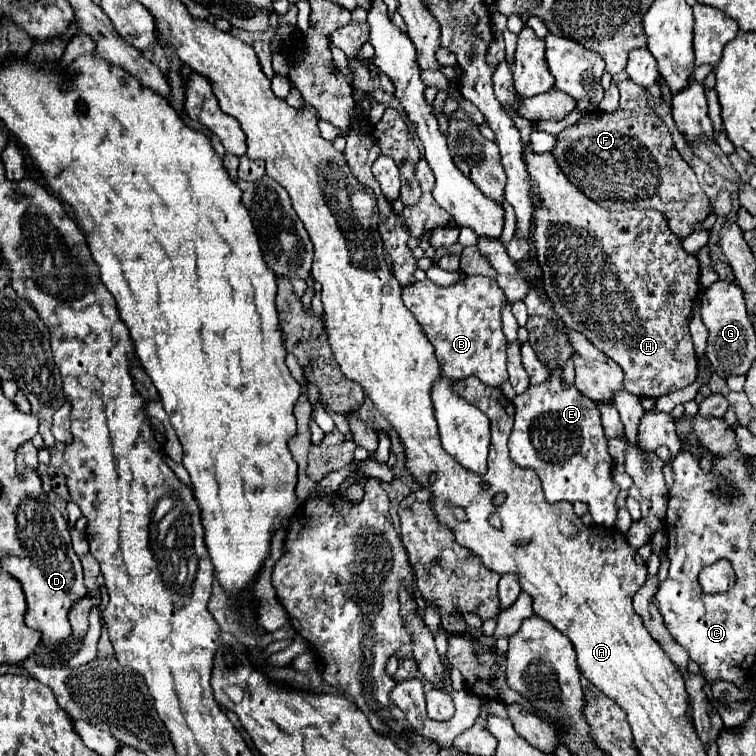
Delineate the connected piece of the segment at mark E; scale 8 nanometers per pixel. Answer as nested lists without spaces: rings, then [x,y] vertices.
[[[559,366],[549,370],[545,382],[529,386],[521,396],[515,396],[513,406],[515,426],[509,438],[513,462],[537,472],[549,502],[583,502],[589,506],[595,524],[611,528],[617,518],[615,498],[619,486],[611,478],[613,460],[607,452],[607,438],[597,406],[575,384],[561,380]]]

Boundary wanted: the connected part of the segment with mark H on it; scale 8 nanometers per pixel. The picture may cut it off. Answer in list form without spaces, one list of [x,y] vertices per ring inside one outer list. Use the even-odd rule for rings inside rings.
[[[527,146],[525,164],[527,164],[529,176],[535,180],[535,186],[537,186],[537,192],[541,196],[541,204],[543,204],[543,208],[539,208],[539,220],[535,224],[535,248],[537,248],[537,258],[539,258],[539,264],[543,270],[543,290],[545,290],[547,298],[553,302],[551,308],[555,312],[555,318],[559,318],[567,330],[575,330],[575,332],[583,334],[595,348],[599,348],[605,356],[609,356],[611,360],[615,360],[623,368],[625,390],[629,394],[635,394],[639,398],[643,398],[643,396],[659,398],[663,394],[669,394],[673,390],[681,390],[681,388],[693,384],[697,378],[697,372],[699,372],[699,362],[697,362],[697,354],[693,350],[693,342],[691,342],[687,324],[691,318],[693,300],[699,292],[699,280],[697,280],[699,278],[699,260],[697,260],[697,256],[689,256],[681,248],[679,238],[669,230],[667,218],[661,212],[657,212],[657,210],[607,212],[599,204],[595,204],[593,200],[583,196],[583,192],[579,192],[575,186],[571,186],[569,180],[563,176],[563,172],[559,172],[559,166],[555,164],[555,160],[551,160],[549,152],[547,154],[533,154],[531,146]]]

